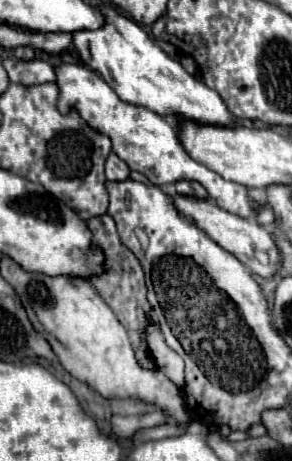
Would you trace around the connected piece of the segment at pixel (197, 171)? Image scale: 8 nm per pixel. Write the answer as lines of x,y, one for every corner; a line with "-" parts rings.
61,64
55,68
55,72
57,72
57,86
61,90
59,110
67,112
71,106
75,106
91,128
95,128
101,134
111,138
113,152
121,160
125,160
131,170
145,174
151,184
161,186
161,184
171,184
171,182
179,182
179,180
199,182
209,192
209,196
215,200
215,204
219,208
223,208
231,214
237,214
241,218
253,218
255,214
259,214
261,210
267,208
267,204
255,200
245,186
227,182
217,172
209,170
205,164
193,160
185,152
185,148
179,140
179,130
173,120
157,116
155,112
149,112
147,108
123,102
113,92
113,88
109,88
109,84
87,66

